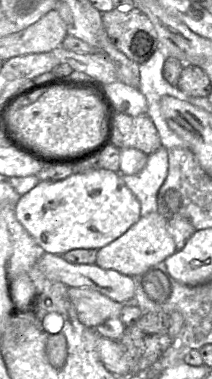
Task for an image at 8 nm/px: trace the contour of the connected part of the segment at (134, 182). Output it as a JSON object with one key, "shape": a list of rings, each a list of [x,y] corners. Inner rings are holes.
{"shape":[[[160,146],[147,157],[144,168],[133,175],[121,175],[140,203],[141,216],[156,212],[157,195],[168,174],[168,150]]]}

